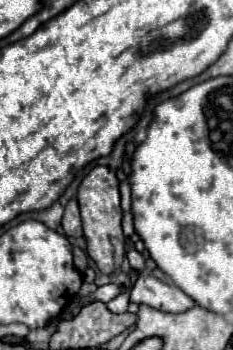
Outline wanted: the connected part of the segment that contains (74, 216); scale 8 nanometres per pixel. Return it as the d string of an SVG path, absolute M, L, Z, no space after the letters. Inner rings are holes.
M71 199L65 207L65 215L63 215L63 231L67 237L83 237L83 231L81 231L81 217L79 217L79 205L77 205L77 199Z

